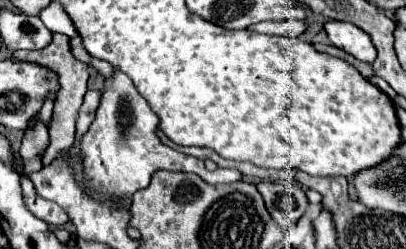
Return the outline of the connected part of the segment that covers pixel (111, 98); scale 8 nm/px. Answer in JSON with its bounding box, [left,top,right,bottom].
[82,71,244,199]

